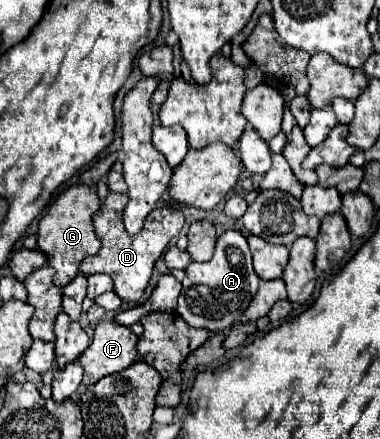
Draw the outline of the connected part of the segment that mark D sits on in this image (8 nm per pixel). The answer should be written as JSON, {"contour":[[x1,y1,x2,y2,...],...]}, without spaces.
{"contour":[[110,192,106,196,106,200,102,202,102,208,94,216,94,228,96,228,96,234,98,234,98,238,102,242,102,250,96,256,86,258,86,262,82,262,80,268,82,268,82,272,86,276,98,274,98,272,108,274,114,280,114,292,122,300,138,302,142,298,146,286,148,286,154,262,162,256,168,242,182,230,184,216,182,216,180,210,170,208,170,206,156,208,148,216,148,220,144,224,144,230,140,234,136,234,136,236,128,236,126,230,124,230,124,224,122,224,122,210,126,208,126,202,128,202,126,194]]}

